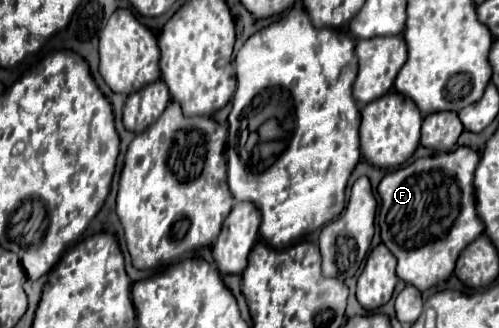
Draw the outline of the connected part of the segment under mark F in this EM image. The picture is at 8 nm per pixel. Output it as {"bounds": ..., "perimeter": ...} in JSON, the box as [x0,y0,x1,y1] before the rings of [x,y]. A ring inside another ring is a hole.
{"bounds":[377,146,483,292],"perimeter":[[[459,146],[453,152],[437,152],[427,158],[417,158],[413,164],[389,172],[379,182],[377,192],[381,196],[381,212],[379,212],[381,240],[397,258],[397,276],[407,284],[413,284],[421,292],[429,290],[441,280],[447,280],[453,274],[461,250],[483,234],[481,218],[475,212],[473,174],[477,164],[479,164],[479,154],[467,146]]]}

